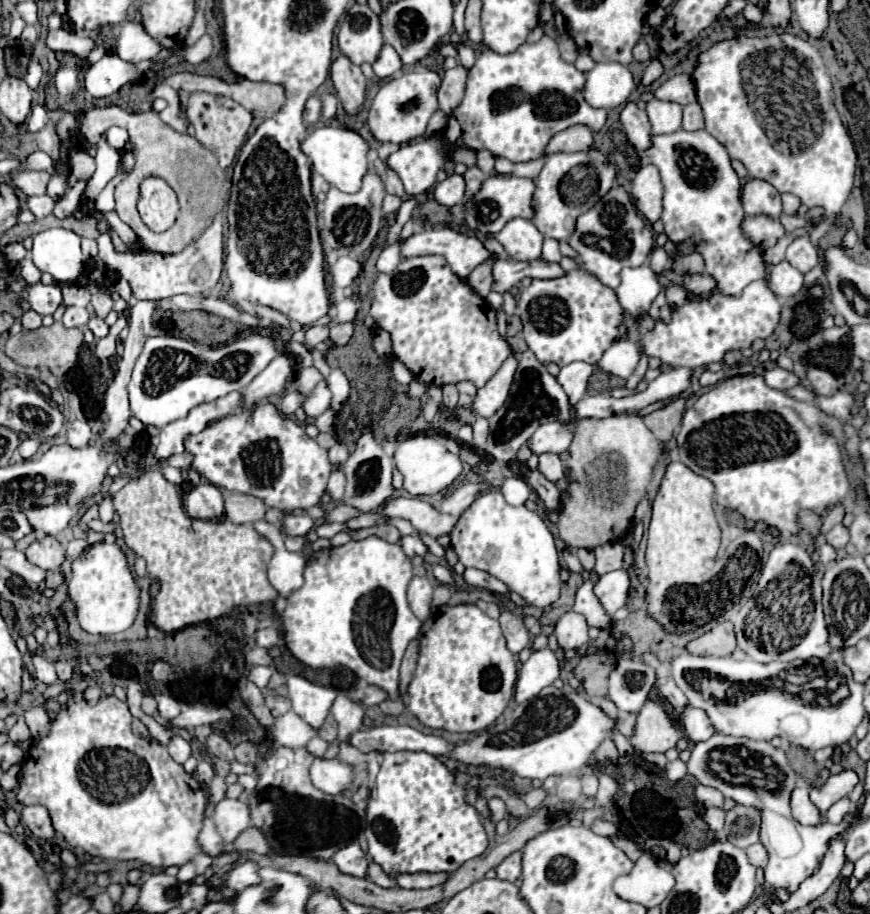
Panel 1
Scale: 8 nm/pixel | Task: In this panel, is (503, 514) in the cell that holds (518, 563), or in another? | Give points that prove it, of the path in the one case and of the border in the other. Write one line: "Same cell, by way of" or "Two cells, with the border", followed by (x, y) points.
Same cell, by way of (509, 538)

